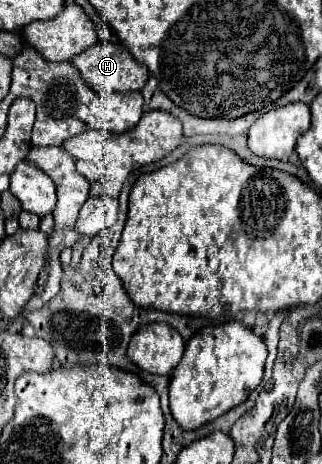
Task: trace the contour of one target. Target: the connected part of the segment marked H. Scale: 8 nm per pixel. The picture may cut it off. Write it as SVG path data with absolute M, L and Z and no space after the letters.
M97 42L91 48L77 54L71 62L81 70L81 76L97 94L141 90L149 78L147 66L141 66L139 62L135 62L131 54L125 50L125 46L115 44L115 42Z

